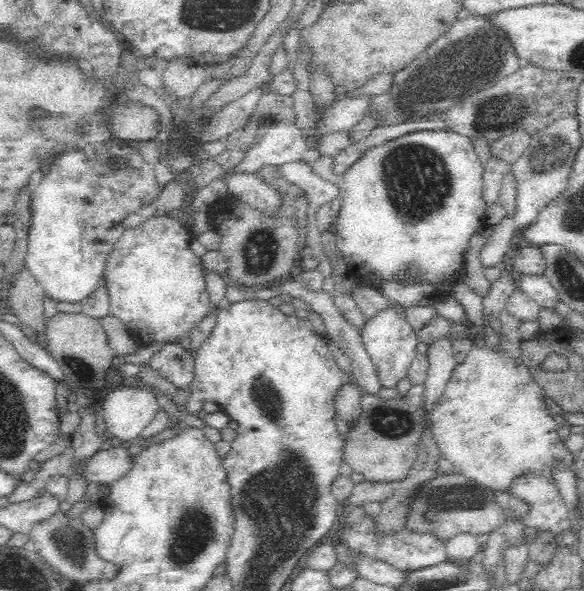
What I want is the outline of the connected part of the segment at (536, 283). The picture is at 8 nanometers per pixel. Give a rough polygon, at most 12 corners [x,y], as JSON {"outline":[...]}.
{"outline":[[525,274],[520,289],[541,308],[562,311],[562,301],[544,276]]}

